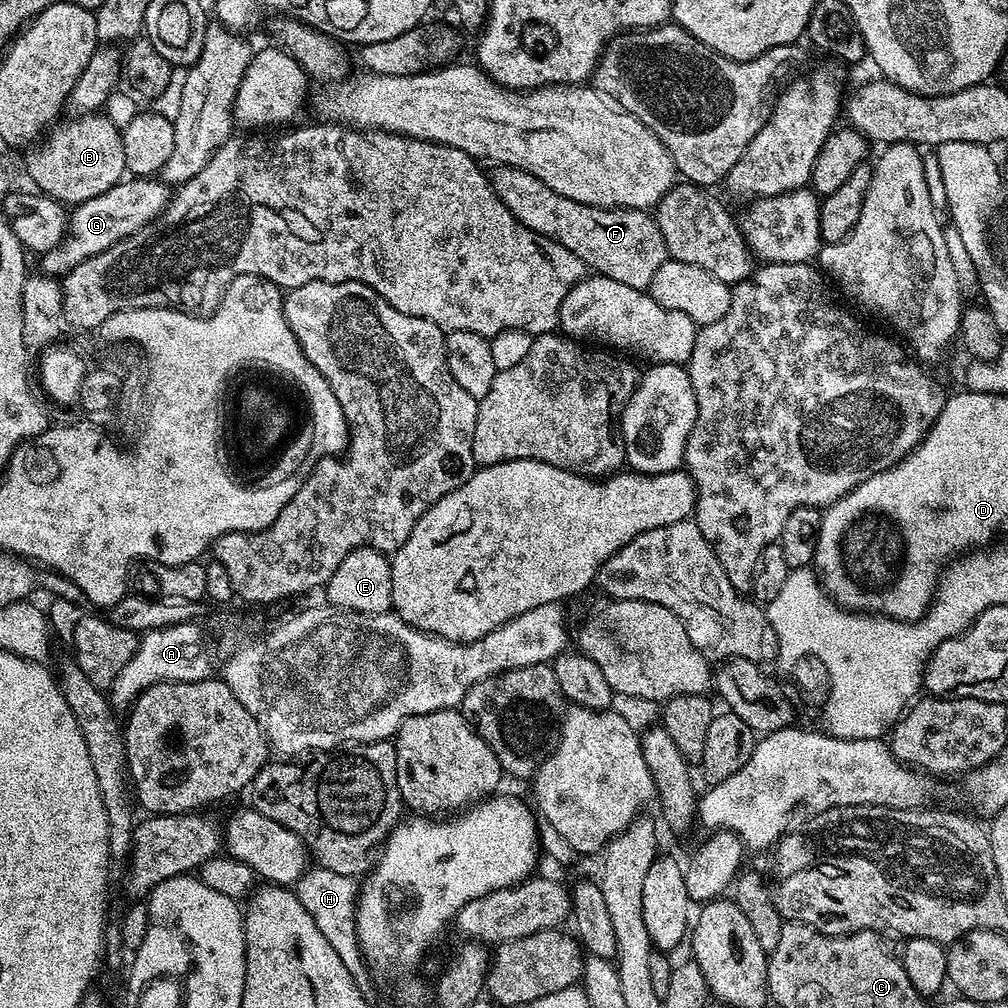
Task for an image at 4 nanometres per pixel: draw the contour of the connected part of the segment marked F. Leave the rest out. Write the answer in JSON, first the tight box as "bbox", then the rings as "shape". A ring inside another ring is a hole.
{"bbox":[490,167,669,289],"shape":[[[493,167],[490,183],[496,197],[514,214],[522,226],[531,232],[542,234],[558,246],[566,246],[584,263],[585,269],[597,276],[605,276],[626,286],[647,289],[651,285],[658,266],[669,259],[666,242],[658,230],[655,219],[639,208],[599,208],[574,202],[574,198],[559,196],[534,174],[521,168]]]}

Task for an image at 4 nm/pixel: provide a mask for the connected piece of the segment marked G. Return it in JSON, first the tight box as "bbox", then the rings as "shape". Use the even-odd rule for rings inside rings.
{"bbox":[41,178,165,278],"shape":[[[128,178],[106,190],[106,194],[100,194],[96,198],[75,205],[68,218],[69,236],[56,248],[43,253],[41,269],[53,278],[62,278],[86,258],[109,249],[119,240],[125,240],[127,236],[134,235],[160,215],[162,204],[156,201],[156,196],[162,195],[164,191],[165,185],[155,179]]]}

